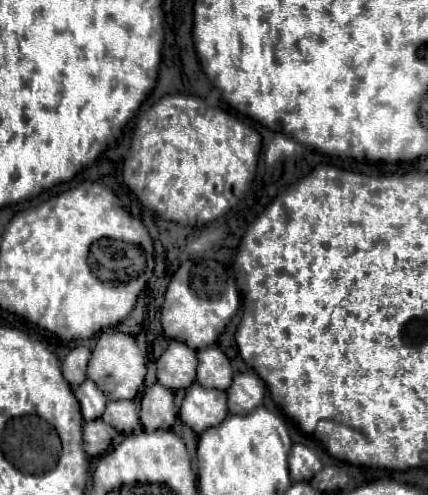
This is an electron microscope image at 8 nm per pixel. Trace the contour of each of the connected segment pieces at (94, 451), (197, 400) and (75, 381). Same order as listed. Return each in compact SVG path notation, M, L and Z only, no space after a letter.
M95 419L85 423L83 427L83 443L85 443L85 451L89 455L101 455L111 447L111 435L107 431L107 425L103 419Z
M197 381L185 391L179 417L195 433L201 433L227 417L227 393L205 389Z
M75 347L65 359L63 359L63 365L61 365L61 371L63 371L63 377L69 381L71 387L77 387L85 381L85 369L87 369L87 361L91 357L91 351L87 347Z

